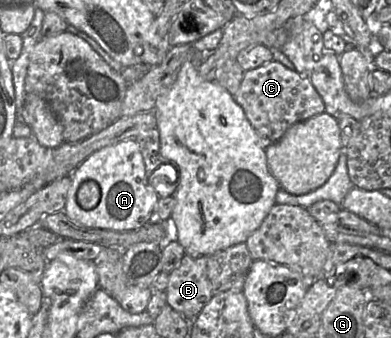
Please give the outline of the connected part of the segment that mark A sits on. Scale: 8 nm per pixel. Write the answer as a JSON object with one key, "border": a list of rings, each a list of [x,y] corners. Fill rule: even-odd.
{"border":[[[135,139],[123,140],[93,152],[67,176],[71,177],[71,185],[63,212],[77,225],[124,231],[138,229],[154,218],[159,196],[148,183],[144,159]],[[86,180],[94,180],[100,187],[100,200],[92,209],[83,209],[77,203],[78,188]]]}

